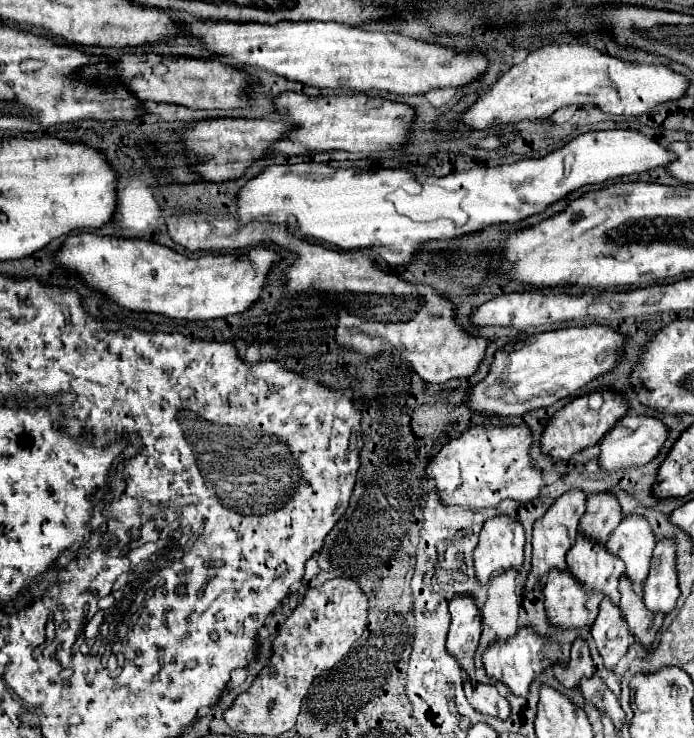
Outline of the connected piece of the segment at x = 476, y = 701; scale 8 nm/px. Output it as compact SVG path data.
M465 678L463 688L465 688L465 696L467 696L469 704L475 710L479 710L483 714L507 718L509 702L499 694L499 690L493 684L477 684L477 686L473 686L471 680Z

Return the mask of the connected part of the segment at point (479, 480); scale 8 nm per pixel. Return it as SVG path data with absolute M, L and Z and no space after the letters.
M527 424L521 426L471 426L465 430L459 438L445 444L435 458L427 466L427 480L433 480L439 488L439 496L447 506L461 504L465 508L487 508L497 506L505 498L513 498L519 502L529 502L537 498L539 490L545 486L543 472L533 466L533 460L529 456L533 444L533 436Z

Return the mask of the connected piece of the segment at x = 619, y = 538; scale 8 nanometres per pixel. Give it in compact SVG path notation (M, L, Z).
M641 514L625 516L607 540L607 548L625 562L625 574L633 582L645 582L655 544L657 538Z

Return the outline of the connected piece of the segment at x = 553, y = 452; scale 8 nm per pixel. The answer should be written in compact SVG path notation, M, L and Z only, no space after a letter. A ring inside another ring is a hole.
M613 392L603 394L603 406L599 410L591 410L587 404L587 398L589 398L589 394L575 398L549 420L549 424L541 436L541 450L545 454L549 454L553 460L567 460L573 454L599 444L599 440L603 440L603 436L613 428L613 424L617 424L617 420L621 416L625 416L629 410L627 400Z

